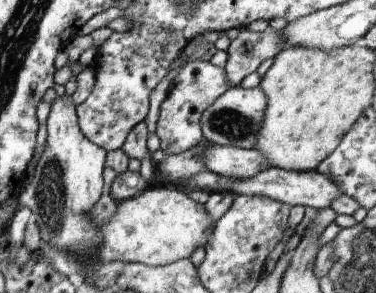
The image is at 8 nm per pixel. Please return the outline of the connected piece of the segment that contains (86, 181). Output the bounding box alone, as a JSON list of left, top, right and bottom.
[19,96,107,253]

